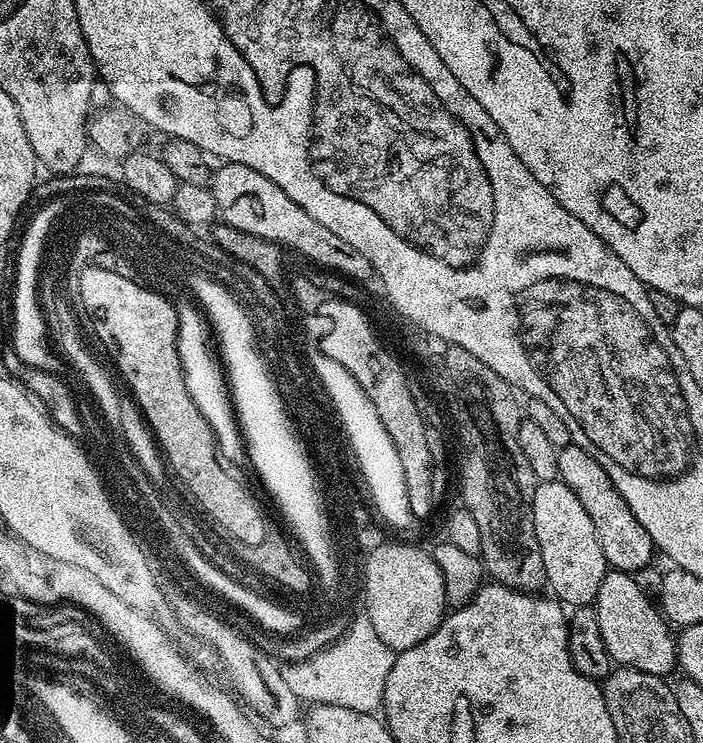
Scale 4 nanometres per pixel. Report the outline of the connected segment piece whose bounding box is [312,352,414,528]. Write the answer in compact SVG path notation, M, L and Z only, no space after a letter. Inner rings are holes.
M323 352L318 356L318 364L314 366L314 374L322 382L326 394L335 400L340 416L347 424L352 440L349 446L359 465L359 473L363 477L367 494L372 495L372 504L376 512L392 528L408 528L414 524L410 510L410 502L406 499L406 477L402 475L402 462L398 462L398 450L394 450L394 442L390 442L390 434L386 434L386 426L382 426L382 418L378 418L378 410L374 410L374 402L366 398L362 386L354 382L354 374L346 370L346 366L334 362Z

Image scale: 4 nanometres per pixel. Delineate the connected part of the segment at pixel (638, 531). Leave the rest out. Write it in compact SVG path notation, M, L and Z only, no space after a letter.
M570 443L559 449L557 454L558 478L582 502L582 510L590 514L590 522L594 522L594 534L598 534L598 546L602 546L602 554L606 558L609 569L629 574L640 574L640 571L652 560L654 545L650 534L646 534L646 526L634 518L634 510L618 494L614 482L610 482L610 474L594 458L594 454L586 454L582 446Z

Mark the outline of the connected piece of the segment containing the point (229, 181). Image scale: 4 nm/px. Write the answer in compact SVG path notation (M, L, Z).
M221 163L212 173L211 189L219 219L230 226L238 226L238 230L246 230L246 234L258 234L258 238L272 240L285 249L293 248L300 256L321 264L324 268L333 268L352 280L373 279L372 263L366 254L358 254L354 246L348 245L338 234L326 230L322 222L310 218L294 198L286 194L266 174L258 170L250 170L250 166Z

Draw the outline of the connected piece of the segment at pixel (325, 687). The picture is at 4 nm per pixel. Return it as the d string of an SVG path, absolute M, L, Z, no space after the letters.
M367 618L356 620L344 632L337 644L300 660L297 664L283 665L286 686L297 700L309 705L333 704L346 706L346 710L375 713L384 703L386 678L390 678L394 653L378 638L374 626Z

